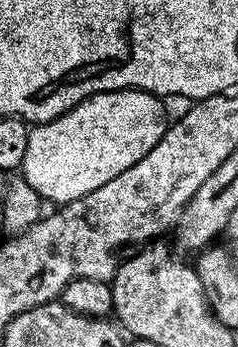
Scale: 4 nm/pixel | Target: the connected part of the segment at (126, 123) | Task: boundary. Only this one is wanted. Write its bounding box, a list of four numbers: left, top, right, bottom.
[22,89,154,205]

